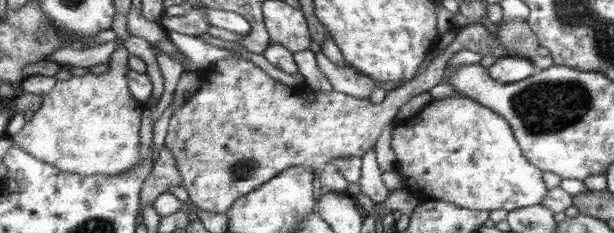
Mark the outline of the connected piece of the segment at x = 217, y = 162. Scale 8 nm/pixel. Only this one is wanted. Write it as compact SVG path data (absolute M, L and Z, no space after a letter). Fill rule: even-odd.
M479 22L468 23L465 27L456 28L456 31L455 39L425 67L425 71L413 76L406 84L386 91L383 101L375 104L368 99L353 98L333 89L328 92L315 92L313 99L305 100L297 96L297 89L272 79L251 61L235 56L221 58L199 71L199 87L189 100L171 115L164 138L164 146L173 155L175 169L179 172L181 187L189 197L189 204L205 212L223 214L235 200L257 190L286 169L299 165L319 172L323 165L333 159L343 156L361 158L370 148L374 148L380 132L390 124L396 111L407 100L442 82L446 60L454 52L464 48L487 56L491 55L490 47L500 46L496 34L487 31Z

